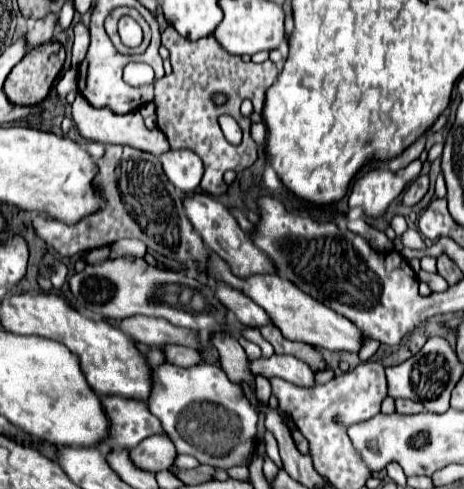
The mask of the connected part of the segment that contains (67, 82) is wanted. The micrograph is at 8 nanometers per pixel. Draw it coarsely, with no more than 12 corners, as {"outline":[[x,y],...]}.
{"outline":[[65,71],[55,87],[57,97],[77,89],[77,71]]}

